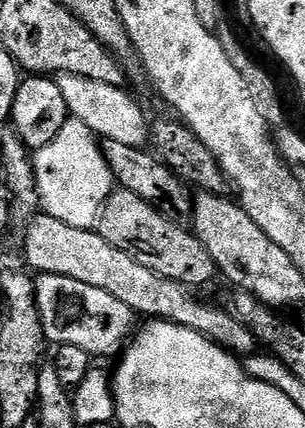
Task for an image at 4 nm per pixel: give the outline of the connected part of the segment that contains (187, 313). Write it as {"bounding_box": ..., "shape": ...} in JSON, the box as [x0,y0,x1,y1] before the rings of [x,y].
{"bounding_box":[22,212,258,355],"shape":[[[41,212],[23,230],[22,237],[24,264],[37,274],[62,275],[66,279],[78,279],[78,283],[90,283],[90,287],[99,287],[114,295],[114,299],[126,303],[126,307],[130,307],[141,318],[188,327],[190,331],[210,338],[215,345],[222,346],[233,355],[252,353],[258,349],[256,336],[227,308],[214,309],[200,303],[185,286],[150,271],[150,267],[142,267],[142,263],[134,263],[134,259],[118,251],[118,247],[110,247],[110,243],[106,243],[106,239],[102,239],[95,228],[70,227],[70,223],[62,223],[62,219],[54,219],[50,214]]]}

